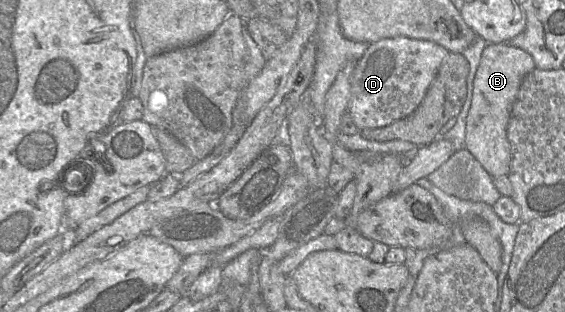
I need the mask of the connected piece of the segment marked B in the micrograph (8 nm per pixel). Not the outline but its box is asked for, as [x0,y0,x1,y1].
[465,43,535,178]

